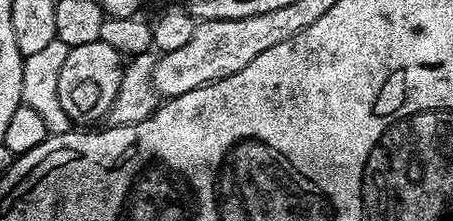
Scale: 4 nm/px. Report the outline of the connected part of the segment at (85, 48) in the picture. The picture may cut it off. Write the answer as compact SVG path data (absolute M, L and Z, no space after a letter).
M96 42L92 45L80 45L71 47L64 61L63 68L60 69L59 75L59 97L60 105L64 105L64 113L78 125L94 125L97 121L105 120L109 110L112 109L112 103L120 89L124 59L112 45L104 42Z

